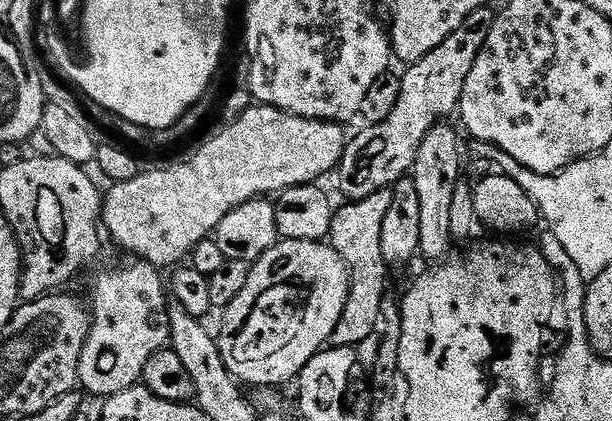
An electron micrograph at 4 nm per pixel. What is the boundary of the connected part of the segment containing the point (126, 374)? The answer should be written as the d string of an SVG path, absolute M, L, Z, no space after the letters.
M130 262L126 268L126 272L119 272L119 270L112 270L109 276L106 276L106 328L96 328L90 325L89 337L86 340L86 345L82 351L82 357L78 363L78 384L81 387L86 387L88 391L94 396L99 398L105 398L108 396L115 396L120 394L120 390L128 390L135 387L142 379L142 371L144 366L148 366L148 358L152 358L152 354L163 351L167 347L168 341L171 339L170 326L172 323L172 317L166 313L166 296L168 300L168 288L164 283L163 273L159 269L155 268L153 264L147 264L145 262Z

